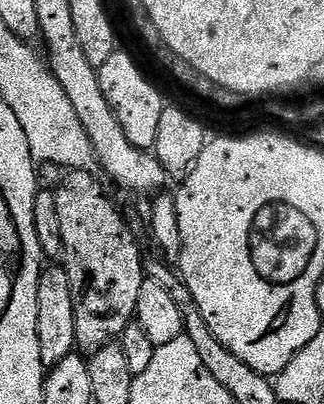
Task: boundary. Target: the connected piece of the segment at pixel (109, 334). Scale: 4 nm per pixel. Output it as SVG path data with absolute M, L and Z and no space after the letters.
M70 171L63 177L54 198L60 215L64 268L72 287L76 345L89 355L121 338L135 320L144 280L142 253L126 225L123 210L106 198L95 174Z

